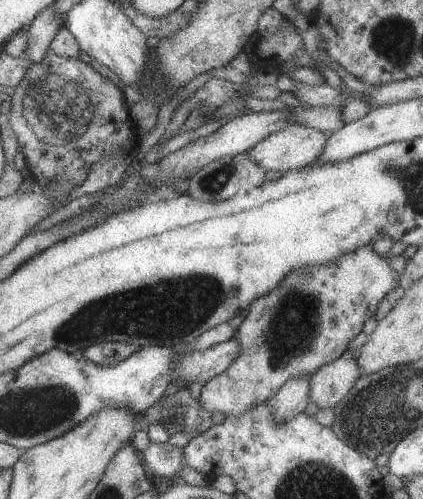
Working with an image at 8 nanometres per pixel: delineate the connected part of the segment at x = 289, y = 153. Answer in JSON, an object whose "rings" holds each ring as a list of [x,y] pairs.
{"rings":[[[287,124],[285,128],[279,128],[279,132],[269,134],[265,140],[257,142],[247,150],[247,156],[257,164],[259,168],[267,171],[279,171],[282,175],[293,169],[299,169],[305,165],[312,165],[315,158],[323,152],[323,146],[327,142],[327,136],[323,132],[314,130],[309,126],[299,124]]]}

